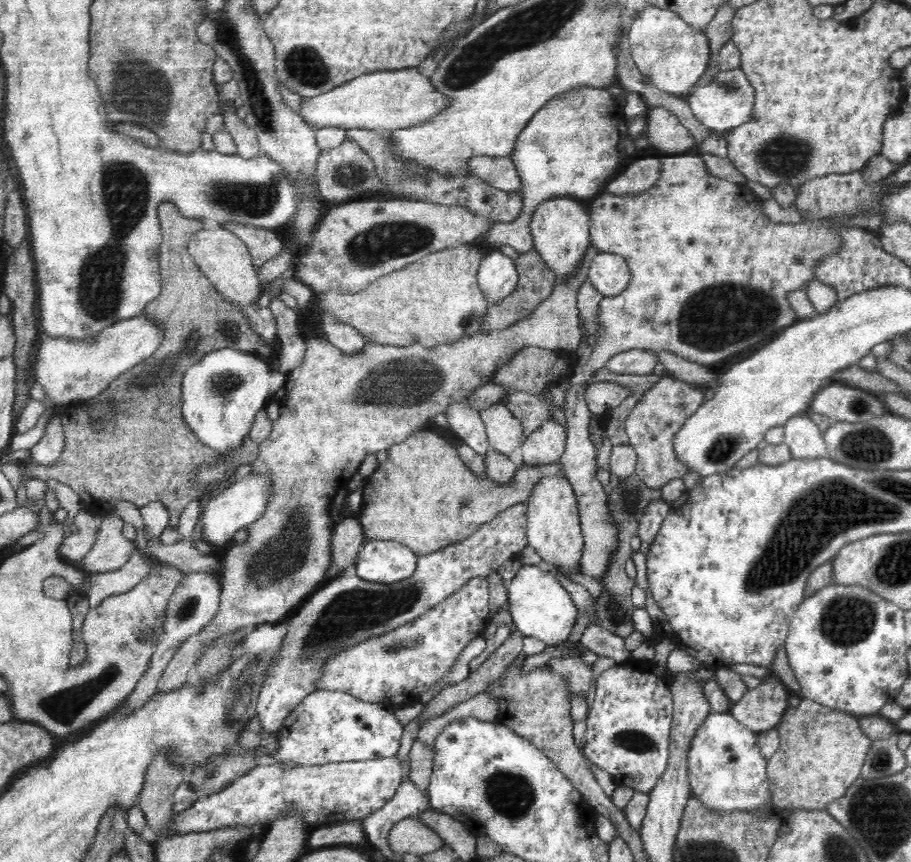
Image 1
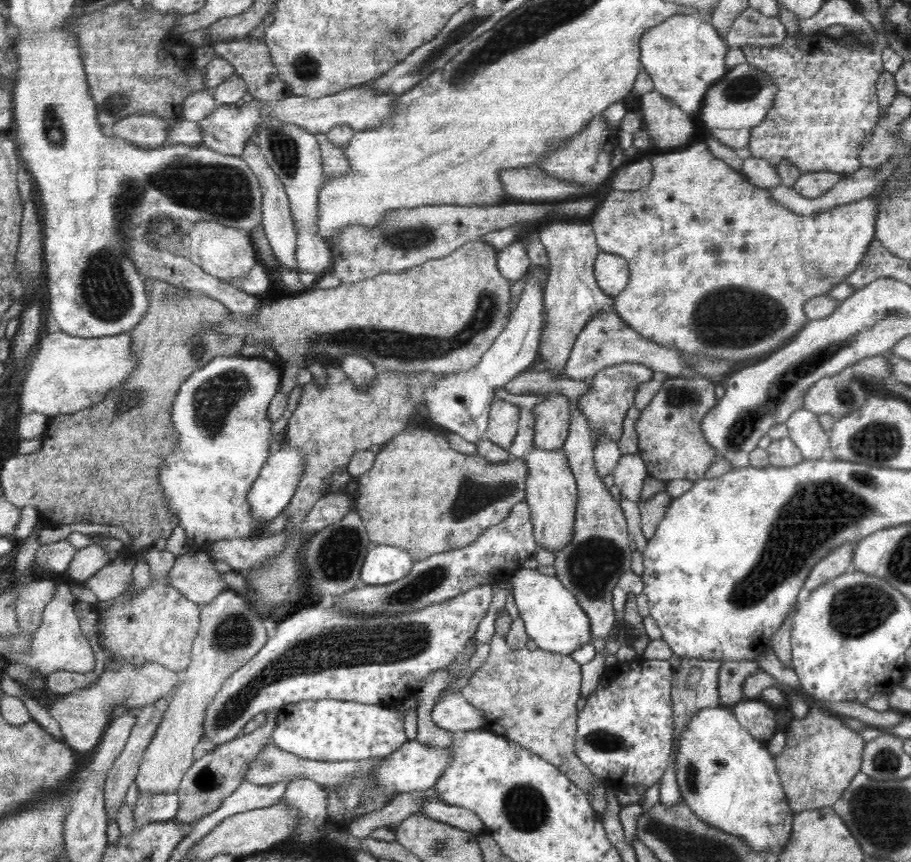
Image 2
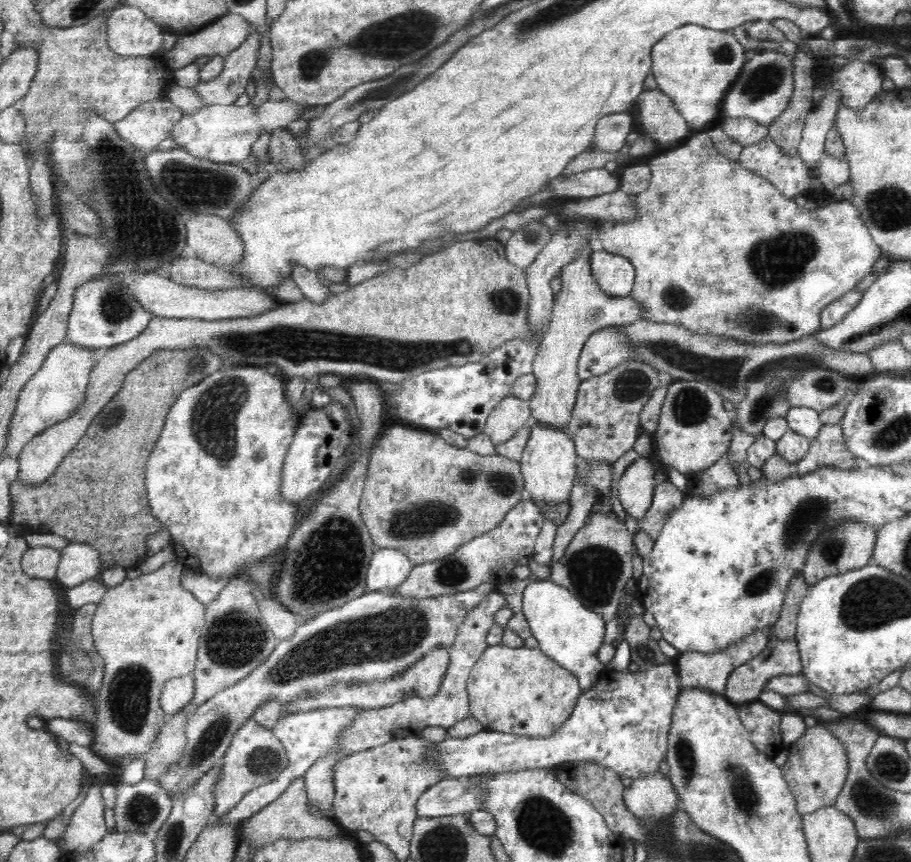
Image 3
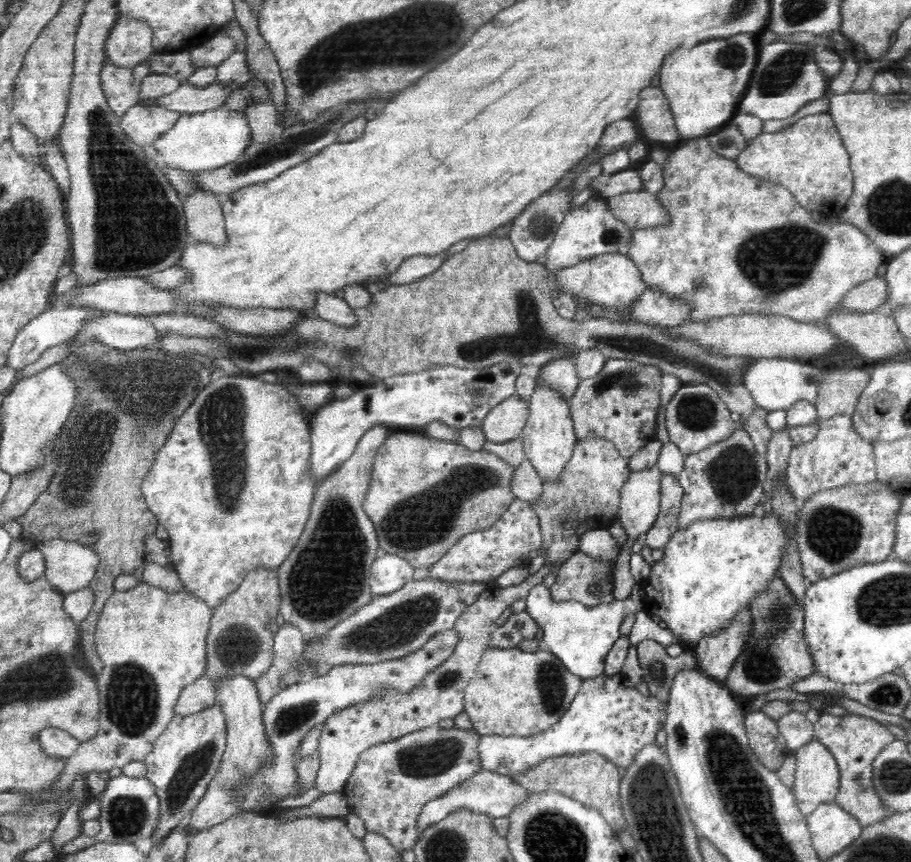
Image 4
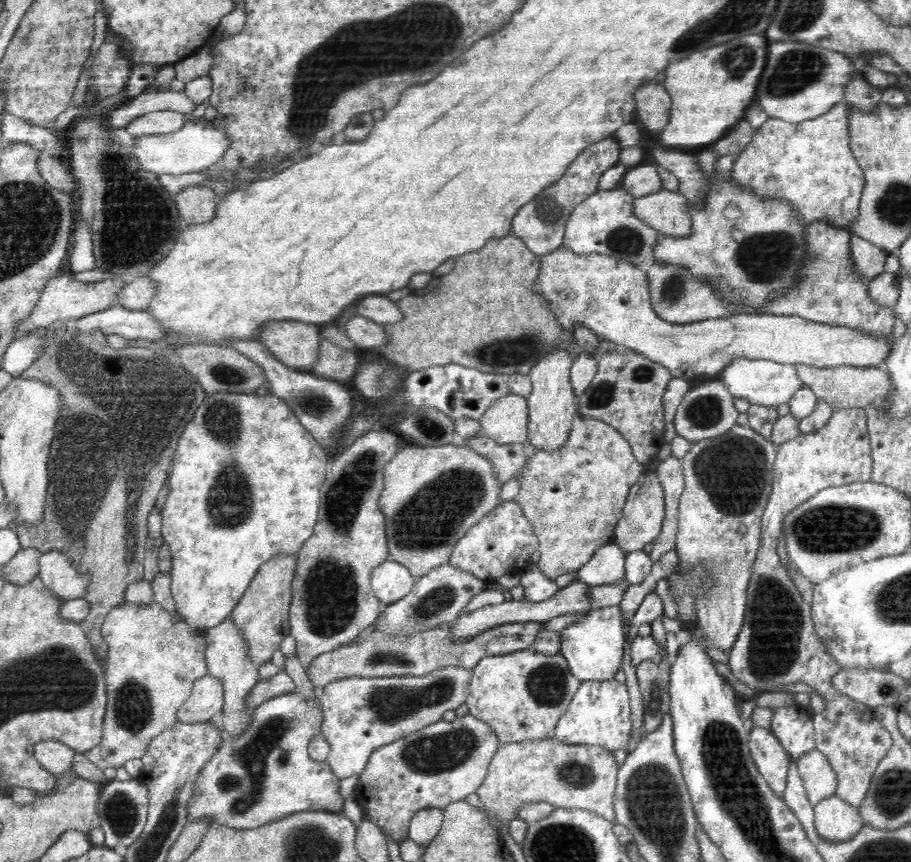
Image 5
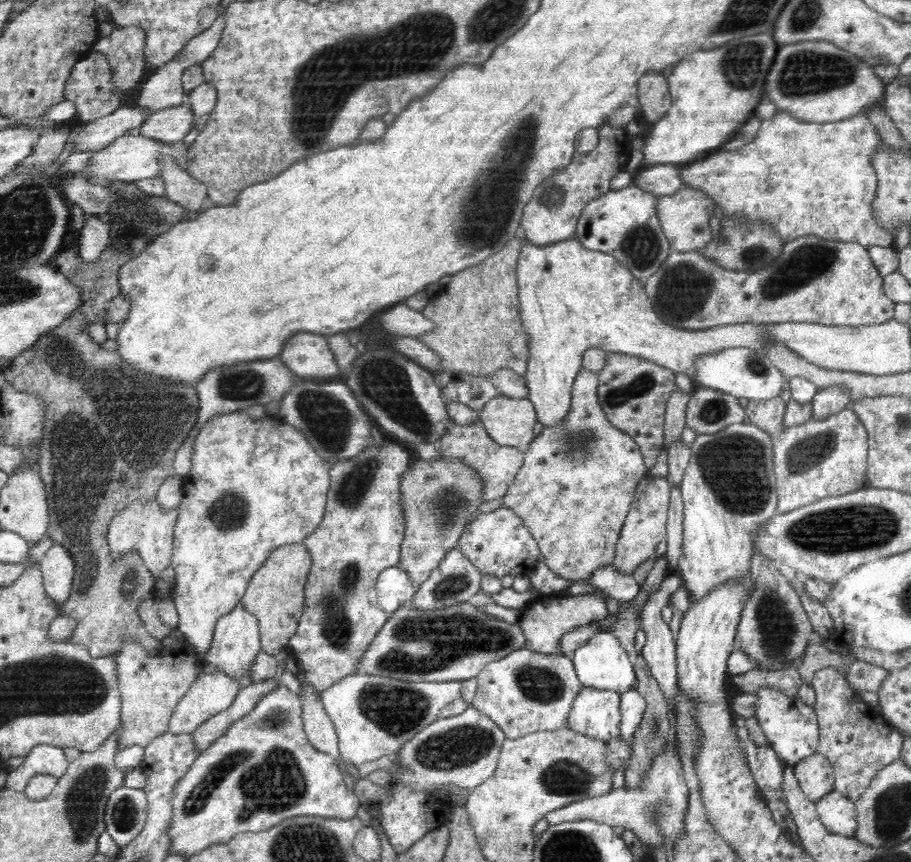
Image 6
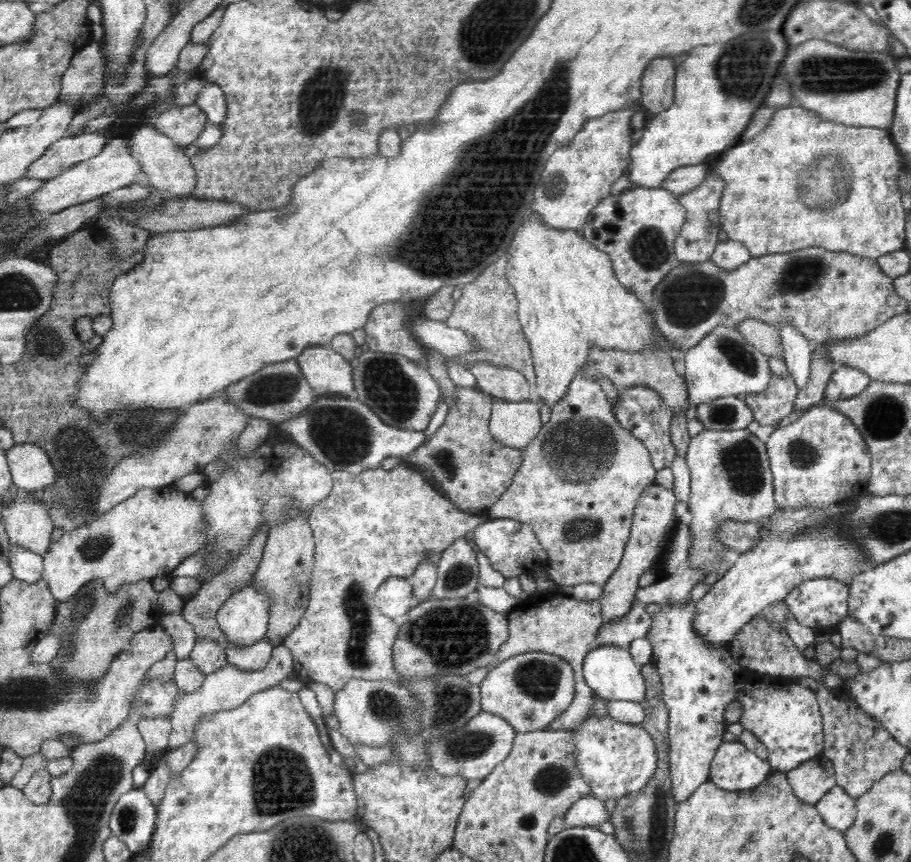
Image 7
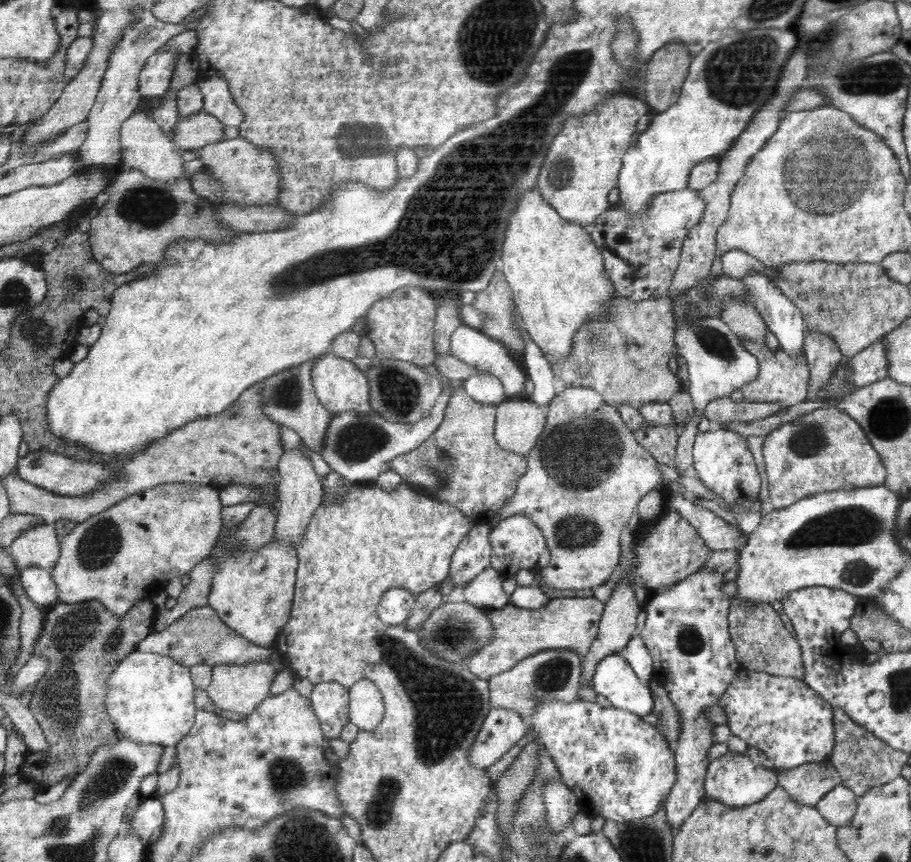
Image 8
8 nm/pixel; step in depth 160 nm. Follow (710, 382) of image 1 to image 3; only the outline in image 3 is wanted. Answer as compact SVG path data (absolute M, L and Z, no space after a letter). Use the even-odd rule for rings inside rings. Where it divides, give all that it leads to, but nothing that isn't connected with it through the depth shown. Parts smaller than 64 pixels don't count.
M615 326L606 327L591 334L584 343L577 374L583 381L604 374L626 360L638 361L638 357L629 348L620 329Z

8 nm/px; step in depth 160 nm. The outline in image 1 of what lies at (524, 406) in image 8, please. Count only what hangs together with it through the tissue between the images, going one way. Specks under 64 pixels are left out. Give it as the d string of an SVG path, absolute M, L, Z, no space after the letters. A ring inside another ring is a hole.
M503 402L493 404L479 413L485 424L489 445L494 450L510 457L514 449L525 441L524 427Z

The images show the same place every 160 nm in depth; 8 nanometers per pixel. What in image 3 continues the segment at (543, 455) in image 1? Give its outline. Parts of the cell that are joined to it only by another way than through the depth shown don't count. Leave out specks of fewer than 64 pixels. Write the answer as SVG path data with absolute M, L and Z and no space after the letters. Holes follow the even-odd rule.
M594 242L586 245L583 253L575 261L562 267L560 273L561 288L558 294L556 294L555 299L553 299L552 316L549 320L549 325L542 333L540 347L536 352L533 362L532 373L536 377L537 384L534 396L531 396L528 400L531 408L531 423L542 422L547 423L547 426L559 427L560 429L566 430L578 396L579 384L582 381L577 374L577 364L584 343L591 334L594 334L600 329L611 326L618 328L642 319L643 312L646 310L643 302L638 302L630 295L613 297L600 289L600 285L596 284L596 279L592 277L592 269L589 264L589 260L595 249L597 249L597 245Z

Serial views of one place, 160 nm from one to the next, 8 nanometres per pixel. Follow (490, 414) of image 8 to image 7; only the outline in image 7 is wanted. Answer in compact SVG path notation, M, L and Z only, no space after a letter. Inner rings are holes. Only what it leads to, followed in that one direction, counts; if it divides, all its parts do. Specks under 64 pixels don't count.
M457 387L452 392L452 406L445 417L444 423L430 437L430 442L420 445L412 452L412 456L406 457L414 468L430 470L436 476L436 482L440 484L442 493L446 492L446 498L454 503L460 510L472 515L484 514L494 505L513 482L513 477L520 469L523 462L522 449L515 449L499 443L489 431L489 420L492 412L492 403L496 398L476 388Z

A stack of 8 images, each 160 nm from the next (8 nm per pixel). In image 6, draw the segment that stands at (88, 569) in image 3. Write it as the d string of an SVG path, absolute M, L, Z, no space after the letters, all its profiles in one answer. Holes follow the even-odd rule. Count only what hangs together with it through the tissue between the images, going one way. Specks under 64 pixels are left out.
M54 543L39 562L45 592L57 604L67 602L71 596L71 582L75 577L75 559L66 545Z

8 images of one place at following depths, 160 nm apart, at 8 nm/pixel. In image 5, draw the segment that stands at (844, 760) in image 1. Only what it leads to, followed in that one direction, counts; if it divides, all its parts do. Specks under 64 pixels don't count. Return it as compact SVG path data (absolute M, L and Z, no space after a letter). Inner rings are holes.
M814 748L795 758L795 761L812 806L835 794L837 776L825 754Z

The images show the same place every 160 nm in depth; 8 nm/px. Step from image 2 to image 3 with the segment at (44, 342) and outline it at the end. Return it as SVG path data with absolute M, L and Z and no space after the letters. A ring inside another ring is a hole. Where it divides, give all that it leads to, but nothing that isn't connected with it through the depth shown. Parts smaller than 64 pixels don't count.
M61 342L52 348L42 363L40 370L25 383L18 396L14 414L10 422L6 450L10 456L18 456L24 446L37 434L66 418L84 404L86 390L90 382L90 372L96 366L100 351L82 348L80 345Z

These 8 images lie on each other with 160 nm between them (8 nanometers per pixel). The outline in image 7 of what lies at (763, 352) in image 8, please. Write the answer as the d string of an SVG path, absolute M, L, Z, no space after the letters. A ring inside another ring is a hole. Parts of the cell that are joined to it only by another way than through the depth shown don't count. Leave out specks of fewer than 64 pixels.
M772 372L772 380L766 390L748 392L745 403L752 409L755 420L762 426L780 427L780 420L793 412L795 398L799 392L791 374L782 378Z

